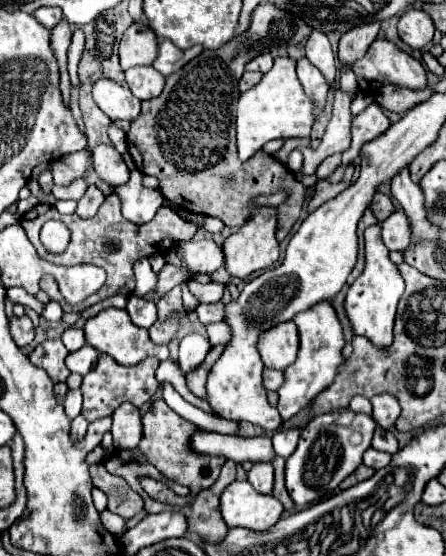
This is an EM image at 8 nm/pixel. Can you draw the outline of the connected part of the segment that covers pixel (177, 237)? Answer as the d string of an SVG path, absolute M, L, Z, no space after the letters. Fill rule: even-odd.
M113 191L105 197L103 205L99 207L97 215L91 217L91 219L81 219L77 213L73 215L61 215L53 205L47 205L47 203L41 203L37 207L33 207L29 213L25 213L21 217L21 225L29 237L29 241L33 243L33 247L37 249L37 253L45 259L45 261L51 261L51 263L59 263L59 265L65 265L65 267L71 267L71 265L97 265L97 267L103 267L107 271L107 283L105 287L101 287L93 297L89 297L85 303L81 305L69 305L59 289L57 289L57 282L50 275L45 275L40 280L40 289L45 291L49 295L51 301L57 301L61 307L63 307L63 313L79 313L83 311L87 305L93 305L97 301L103 301L111 295L125 295L129 297L133 293L133 263L143 257L143 255L153 255L153 253L159 253L159 243L167 239L167 249L175 245L175 241L187 241L195 235L197 227L185 219L181 219L177 215L177 211L173 207L161 207L157 211L157 215L153 217L153 221L149 223L143 223L143 225L137 225L137 223L131 223L127 221L123 215L121 215L121 199L119 195ZM49 219L57 219L57 221L63 221L69 231L71 231L71 241L69 241L69 247L65 253L61 255L51 255L45 251L45 247L41 245L39 241L39 231L41 231L41 225Z

